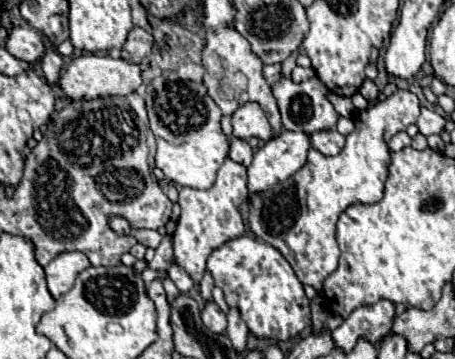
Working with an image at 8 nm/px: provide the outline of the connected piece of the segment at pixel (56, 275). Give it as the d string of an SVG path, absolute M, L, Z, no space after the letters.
M72 251L72 253L60 253L56 259L52 259L44 271L46 271L46 283L48 283L48 291L54 299L58 299L58 295L64 295L66 291L70 291L70 287L74 285L74 279L80 271L84 271L90 265L90 261L86 259L86 255Z

